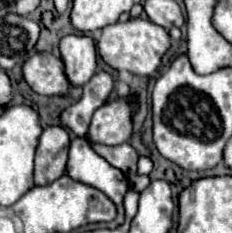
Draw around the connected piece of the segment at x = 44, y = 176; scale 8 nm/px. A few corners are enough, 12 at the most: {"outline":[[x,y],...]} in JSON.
{"outline":[[43,130],[35,154],[35,184],[65,174],[69,134]]}

